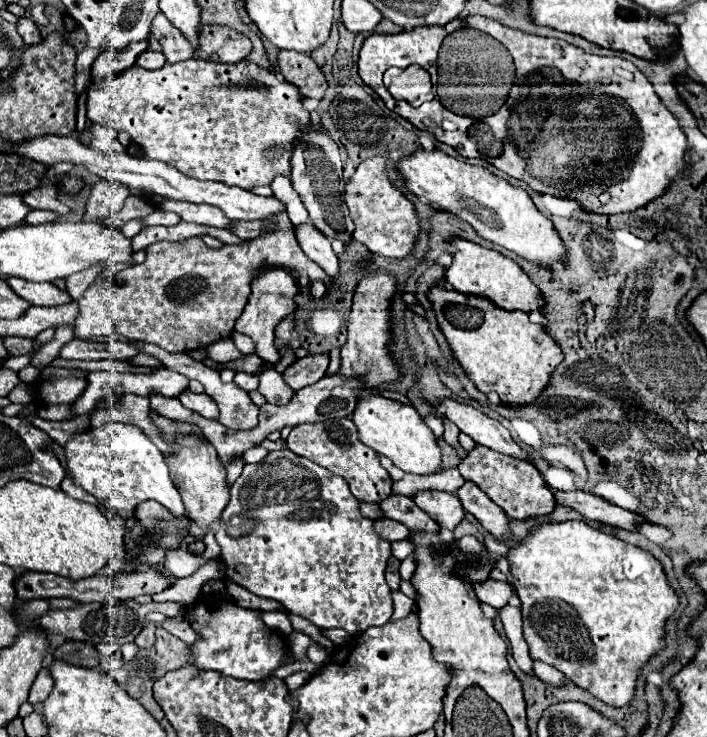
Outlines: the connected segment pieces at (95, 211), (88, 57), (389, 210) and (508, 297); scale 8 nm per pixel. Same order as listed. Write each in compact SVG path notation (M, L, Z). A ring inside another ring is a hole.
M99 180L91 190L87 200L85 220L99 220L101 216L113 216L123 208L125 198L129 196L129 189L121 182Z
M85 48L83 52L79 52L79 56L77 56L77 74L83 74L85 70L89 70L99 54L101 54L101 52L91 52L91 50L87 50L87 48Z
M383 156L369 158L355 170L355 176L345 186L345 202L355 224L353 238L365 244L373 254L405 258L411 252L419 224L413 214L413 204L387 180Z
M453 236L453 240L449 240L449 244L453 248L457 248L451 254L453 264L449 268L445 268L445 280L453 290L463 292L463 294L485 296L485 298L493 300L503 310L531 312L531 310L543 308L543 298L541 298L539 288L529 280L529 276L513 260L501 256L495 250L489 250L489 248L483 248L475 242L463 240L459 236Z

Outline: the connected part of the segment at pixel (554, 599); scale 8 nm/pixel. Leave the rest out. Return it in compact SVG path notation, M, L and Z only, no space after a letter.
M567 520L567 522L543 522L537 524L517 546L509 548L507 552L507 560L509 560L509 572L511 572L511 582L515 588L515 594L521 600L521 612L523 612L523 638L529 644L529 652L533 658L543 660L551 666L555 666L557 670L561 670L571 682L575 682L577 686L589 690L593 696L597 696L599 700L611 704L611 706L625 706L631 702L633 698L633 690L635 690L635 680L639 674L639 666L643 662L649 660L649 656L657 654L663 648L663 632L665 632L665 620L673 614L673 610L677 608L677 596L673 592L673 588L669 588L663 566L659 560L655 560L651 554L643 552L641 548L627 544L615 536L609 536L601 530L595 530L593 526L589 526L587 522L579 522L579 520Z

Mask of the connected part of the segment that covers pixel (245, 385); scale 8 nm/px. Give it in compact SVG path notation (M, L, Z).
M235 374L235 380L233 380L239 388L243 388L245 392L251 392L251 390L257 390L257 378L253 374Z

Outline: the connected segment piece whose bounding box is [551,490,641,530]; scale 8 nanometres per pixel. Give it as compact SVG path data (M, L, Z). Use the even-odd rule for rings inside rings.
M551 490L551 492L557 504L577 510L587 520L599 520L599 522L605 522L617 528L625 528L625 530L635 530L635 524L641 520L637 514L623 510L591 492L583 492L583 490L571 490L571 492Z

